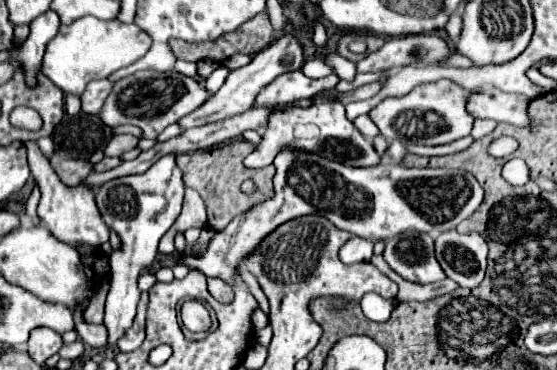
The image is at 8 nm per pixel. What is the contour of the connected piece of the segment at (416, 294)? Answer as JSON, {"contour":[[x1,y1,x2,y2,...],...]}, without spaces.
{"contour":[[394,276,392,278,398,284,398,302,406,302,406,300,430,300,436,296,442,296,446,292,452,292,456,288,456,284,452,280,442,280,436,284,416,284,416,282,408,282,402,276]]}

